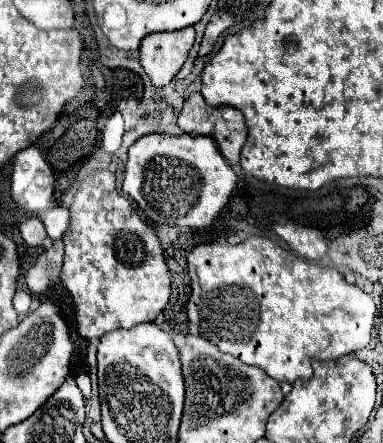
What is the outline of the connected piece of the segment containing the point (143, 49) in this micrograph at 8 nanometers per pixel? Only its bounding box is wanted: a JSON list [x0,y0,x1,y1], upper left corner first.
[140,28,194,88]

